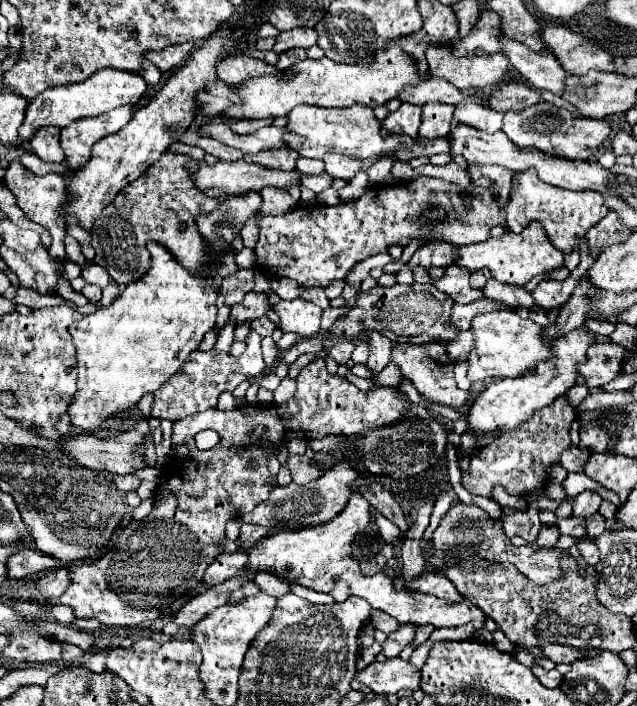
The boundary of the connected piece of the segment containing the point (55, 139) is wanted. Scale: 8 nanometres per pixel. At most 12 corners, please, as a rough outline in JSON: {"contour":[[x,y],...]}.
{"contour":[[39,129],[29,141],[43,161],[65,159],[59,129]]}

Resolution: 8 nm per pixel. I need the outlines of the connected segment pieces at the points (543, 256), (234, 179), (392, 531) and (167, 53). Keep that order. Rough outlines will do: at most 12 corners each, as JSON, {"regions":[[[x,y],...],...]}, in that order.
{"regions":[[[537,221],[461,245],[457,267],[525,285],[563,267]],[[199,161],[195,185],[211,197],[299,185],[299,171],[247,161]],[[371,507],[371,515],[387,543],[401,543],[401,531]],[[193,43],[149,53],[159,71],[171,71],[193,49]]]}

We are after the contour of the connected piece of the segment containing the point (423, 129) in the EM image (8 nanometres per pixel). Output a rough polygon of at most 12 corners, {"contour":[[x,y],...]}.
{"contour":[[421,105],[419,137],[437,139],[451,131],[455,105]]}

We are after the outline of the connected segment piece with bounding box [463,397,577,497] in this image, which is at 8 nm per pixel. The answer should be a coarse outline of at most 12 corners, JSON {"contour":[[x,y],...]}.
{"contour":[[565,397],[471,459],[465,489],[543,489],[571,445]]}

